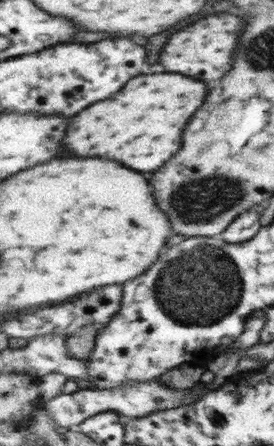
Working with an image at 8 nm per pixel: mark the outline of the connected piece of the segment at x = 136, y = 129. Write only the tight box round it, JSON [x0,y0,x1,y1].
[65,74,209,172]

